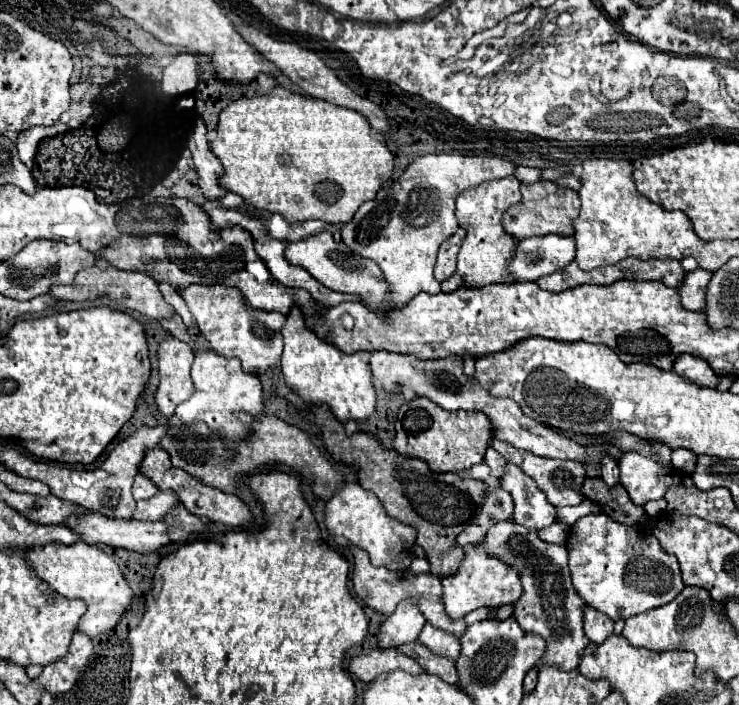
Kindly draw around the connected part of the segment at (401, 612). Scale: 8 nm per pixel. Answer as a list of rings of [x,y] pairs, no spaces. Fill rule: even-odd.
[[[401,602],[397,610],[385,618],[379,630],[379,648],[397,648],[401,644],[415,642],[421,628],[425,624],[425,618],[421,610],[413,602]]]

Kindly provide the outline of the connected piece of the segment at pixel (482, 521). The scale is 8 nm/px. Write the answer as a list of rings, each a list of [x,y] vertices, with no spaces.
[[[489,484],[489,492],[485,498],[485,504],[481,506],[479,512],[479,526],[489,528],[501,520],[511,520],[513,514],[513,502],[511,496],[499,486],[499,484]]]

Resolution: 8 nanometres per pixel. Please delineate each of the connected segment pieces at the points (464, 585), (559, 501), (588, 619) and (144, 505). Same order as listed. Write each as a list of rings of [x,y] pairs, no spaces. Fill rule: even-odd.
[[[483,540],[477,544],[471,544],[469,550],[465,550],[459,570],[449,576],[441,576],[441,584],[443,584],[445,610],[447,610],[447,614],[451,614],[451,618],[461,618],[483,606],[499,608],[505,604],[513,604],[523,594],[521,580],[519,580],[519,574],[515,572],[515,568],[507,566],[499,558],[487,556],[487,552],[483,548]]]
[[[493,440],[491,446],[509,462],[509,464],[515,464],[519,466],[527,476],[531,476],[539,490],[545,492],[547,500],[553,504],[553,506],[573,506],[573,504],[579,504],[583,500],[583,494],[579,492],[583,480],[585,480],[585,468],[581,462],[571,462],[571,460],[557,460],[557,458],[543,458],[543,456],[535,456],[531,452],[525,452],[525,450],[517,450],[513,448],[511,444],[507,442],[501,442],[501,440]]]
[[[587,606],[585,608],[585,634],[593,644],[601,644],[607,636],[613,634],[613,622],[599,610]]]
[[[167,490],[167,492],[157,492],[149,500],[139,500],[133,518],[135,520],[161,520],[175,504],[179,504],[179,498]]]

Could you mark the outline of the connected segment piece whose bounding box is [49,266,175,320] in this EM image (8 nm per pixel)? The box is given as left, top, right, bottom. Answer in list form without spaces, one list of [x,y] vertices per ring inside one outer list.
[[[91,266],[87,270],[79,270],[79,274],[75,274],[75,282],[67,284],[67,286],[53,286],[53,290],[49,290],[51,296],[63,300],[63,302],[81,302],[81,300],[95,300],[99,296],[111,296],[113,300],[117,300],[121,306],[129,308],[129,310],[137,310],[141,314],[147,314],[149,318],[171,318],[175,314],[175,310],[163,300],[157,282],[151,280],[147,274],[141,272],[133,272],[133,270],[117,270],[117,268],[109,268],[109,270],[101,270],[97,266]]]

